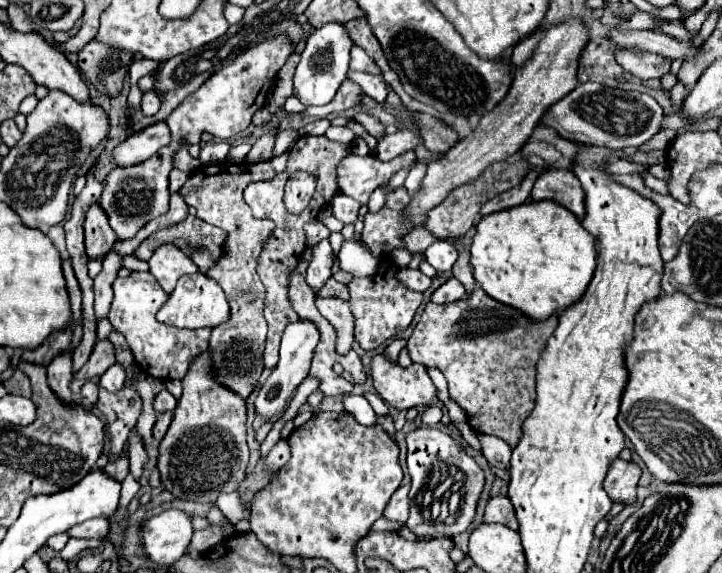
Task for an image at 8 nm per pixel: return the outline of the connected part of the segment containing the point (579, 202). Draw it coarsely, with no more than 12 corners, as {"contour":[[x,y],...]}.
{"contour":[[570,169],[544,171],[532,199],[552,199],[580,219],[584,195]]}

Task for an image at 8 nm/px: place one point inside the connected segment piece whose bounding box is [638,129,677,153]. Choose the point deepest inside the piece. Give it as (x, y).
(661, 141)

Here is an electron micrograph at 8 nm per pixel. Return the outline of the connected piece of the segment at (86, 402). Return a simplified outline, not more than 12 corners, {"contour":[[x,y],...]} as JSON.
{"contour":[[88,381],[82,387],[82,407],[92,409],[98,401],[98,385]]}

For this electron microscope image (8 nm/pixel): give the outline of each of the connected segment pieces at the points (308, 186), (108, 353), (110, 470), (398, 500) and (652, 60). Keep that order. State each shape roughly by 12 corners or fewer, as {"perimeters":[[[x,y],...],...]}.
{"perimeters":[[[292,173],[284,205],[300,213],[313,197],[312,175]],[[96,341],[74,379],[100,377],[114,365],[110,341]],[[128,455],[104,467],[104,473],[124,481],[128,475]],[[402,485],[390,497],[384,517],[404,523],[408,519],[408,489]],[[616,51],[616,61],[638,79],[660,79],[670,59]]]}

